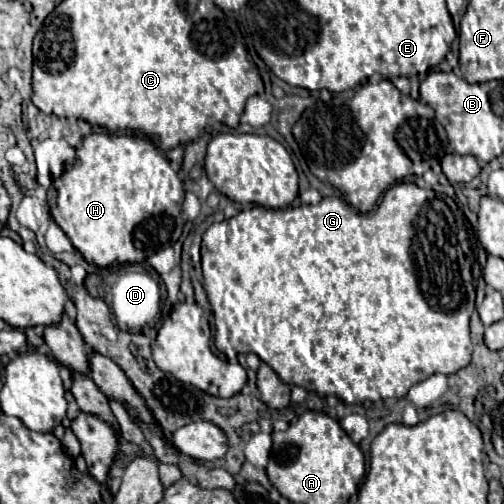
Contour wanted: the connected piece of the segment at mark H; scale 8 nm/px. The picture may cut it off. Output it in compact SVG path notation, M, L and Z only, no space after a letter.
M107 132L85 136L77 148L73 168L55 180L55 188L56 208L51 210L51 216L62 230L65 230L62 225L66 225L65 234L89 264L109 266L113 262L143 262L157 250L177 242L181 236L181 206L185 190L179 176L169 166L169 160L149 139Z

